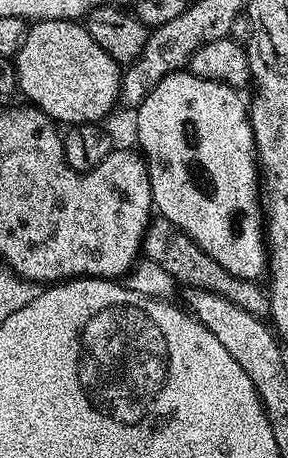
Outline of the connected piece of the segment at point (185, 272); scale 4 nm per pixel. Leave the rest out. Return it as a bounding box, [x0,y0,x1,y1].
[142,216,270,316]

